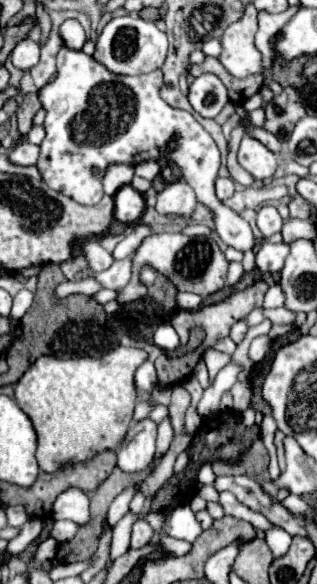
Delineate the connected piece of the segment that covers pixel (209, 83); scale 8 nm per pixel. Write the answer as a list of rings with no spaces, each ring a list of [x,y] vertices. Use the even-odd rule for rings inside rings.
[[[202,74],[194,78],[194,82],[190,84],[188,100],[192,108],[204,118],[216,118],[230,102],[224,84],[214,74]]]

